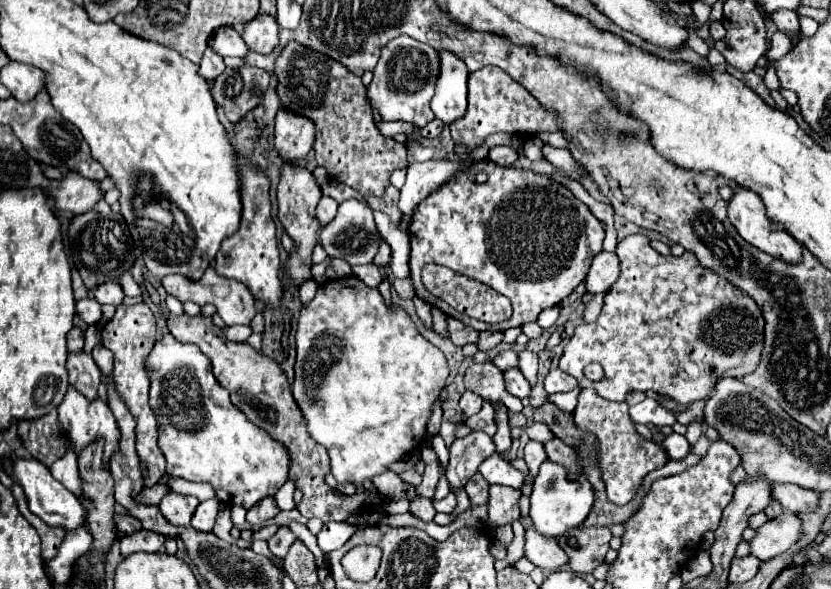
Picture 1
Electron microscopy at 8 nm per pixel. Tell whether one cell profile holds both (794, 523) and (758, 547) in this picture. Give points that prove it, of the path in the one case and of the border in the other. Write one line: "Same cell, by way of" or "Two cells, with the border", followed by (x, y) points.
Same cell, by way of (775, 534)

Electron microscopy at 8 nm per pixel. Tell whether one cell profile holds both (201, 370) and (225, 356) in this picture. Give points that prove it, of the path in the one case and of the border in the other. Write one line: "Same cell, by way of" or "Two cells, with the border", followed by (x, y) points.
Two cells, with the border (192, 344), (197, 346), (201, 353), (211, 360), (212, 372), (215, 379), (217, 379), (217, 383), (226, 388)

